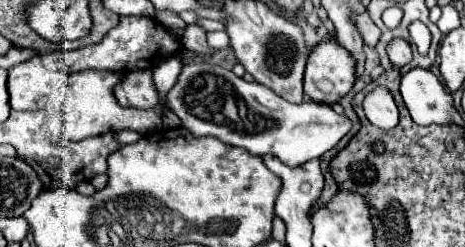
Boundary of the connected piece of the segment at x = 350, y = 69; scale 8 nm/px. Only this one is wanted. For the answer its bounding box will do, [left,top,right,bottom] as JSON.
[304,38,356,104]

